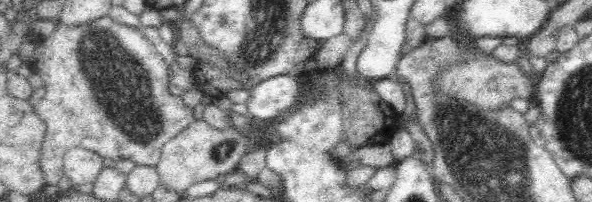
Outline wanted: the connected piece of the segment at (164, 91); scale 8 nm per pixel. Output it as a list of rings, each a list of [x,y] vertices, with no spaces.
[[[104,16],[78,27],[57,23],[48,37],[33,41],[37,47],[35,59],[29,65],[46,88],[44,97],[32,107],[34,114],[46,124],[38,155],[44,186],[56,186],[60,181],[64,154],[73,147],[90,150],[102,159],[114,162],[129,159],[136,166],[154,167],[160,159],[162,146],[196,120],[194,110],[186,106],[181,97],[169,94],[169,71],[142,29],[114,22],[110,16]]]

